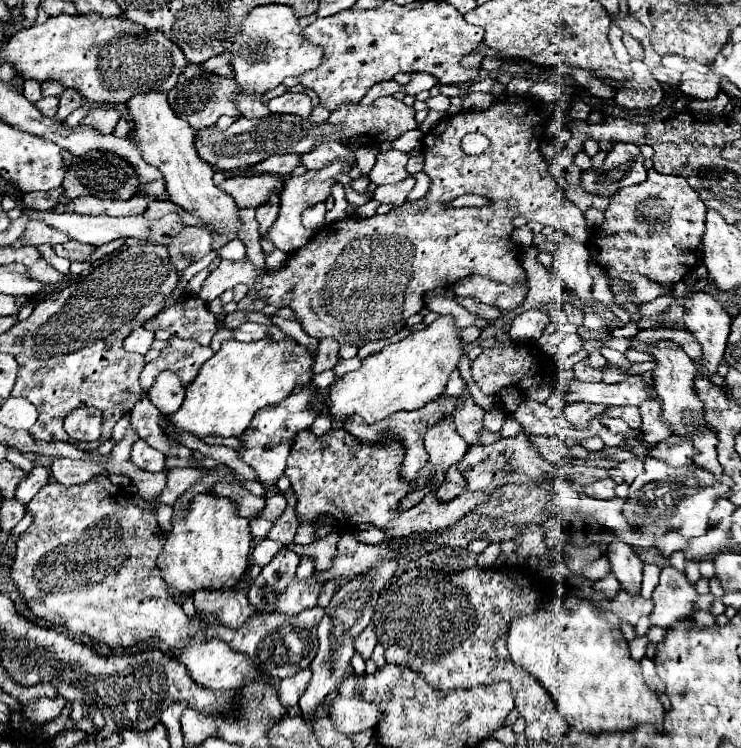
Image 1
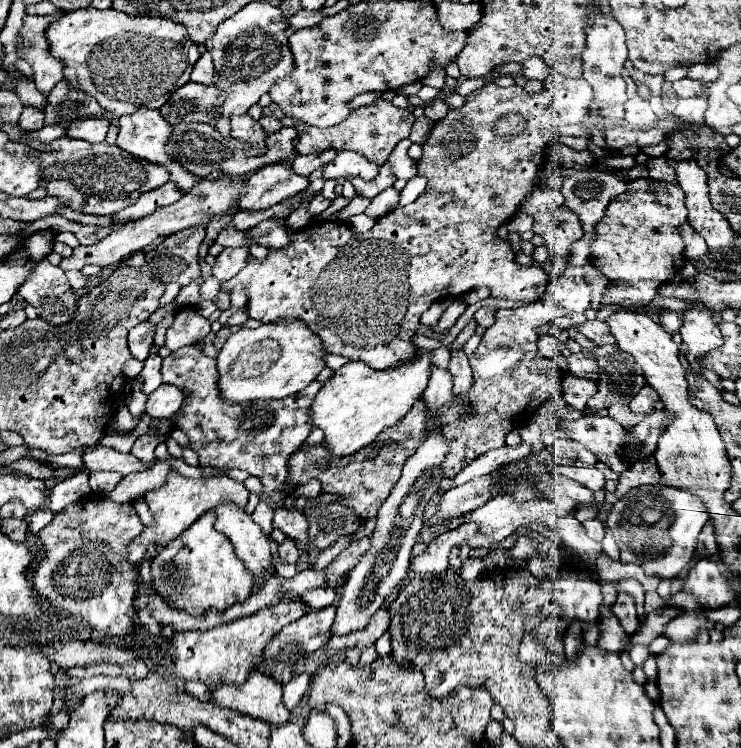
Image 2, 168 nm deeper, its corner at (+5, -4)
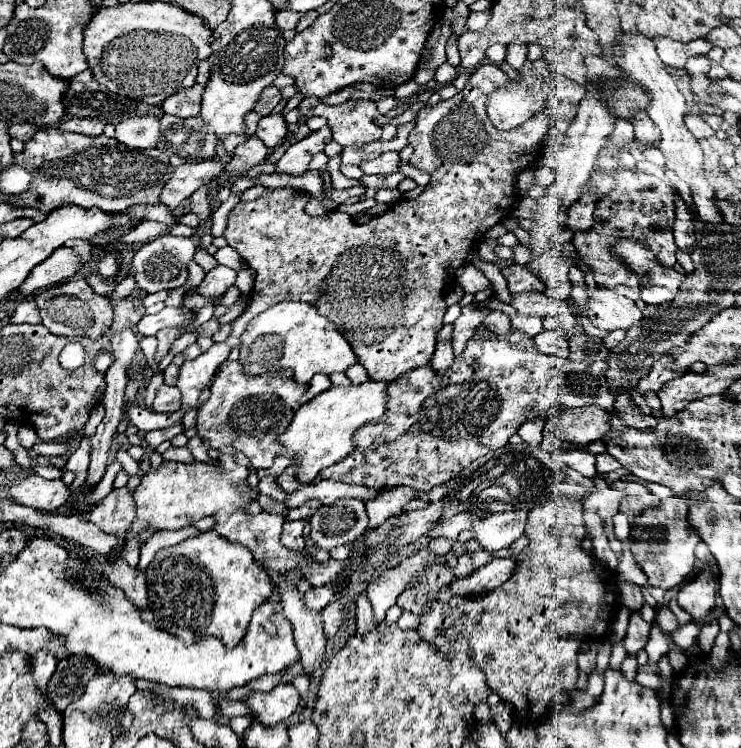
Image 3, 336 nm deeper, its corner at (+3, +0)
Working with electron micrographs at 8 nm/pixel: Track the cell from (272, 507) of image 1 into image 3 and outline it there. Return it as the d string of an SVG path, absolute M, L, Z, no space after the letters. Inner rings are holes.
M309 500L307 504L303 504L303 506L299 506L299 508L287 510L285 520L309 520L309 516L311 516L319 506L321 506L319 500Z

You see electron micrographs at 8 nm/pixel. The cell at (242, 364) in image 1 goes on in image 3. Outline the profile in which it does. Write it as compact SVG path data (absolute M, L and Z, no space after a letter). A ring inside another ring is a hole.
M281 302L253 318L241 336L239 362L247 376L261 376L273 370L293 370L297 384L307 384L315 374L345 372L357 356L351 344L335 330L335 324L317 314L311 304Z

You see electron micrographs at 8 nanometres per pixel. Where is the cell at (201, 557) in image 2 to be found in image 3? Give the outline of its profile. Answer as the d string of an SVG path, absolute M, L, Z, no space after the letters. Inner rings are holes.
M215 530L201 532L199 536L187 538L171 548L159 550L155 560L145 570L145 574L147 574L149 606L155 616L155 626L161 630L169 630L175 636L181 636L185 644L189 640L195 640L197 634L207 634L207 636L217 636L227 648L233 648L239 642L241 634L245 634L253 610L261 602L265 602L273 592L273 584L269 584L269 578L265 576L265 572L261 572L261 566L255 562L249 548L219 536Z

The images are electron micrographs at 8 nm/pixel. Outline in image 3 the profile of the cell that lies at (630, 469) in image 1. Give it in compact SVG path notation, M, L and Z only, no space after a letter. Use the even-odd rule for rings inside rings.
M607 452L596 455L596 469L600 473L609 473L621 467L621 464Z

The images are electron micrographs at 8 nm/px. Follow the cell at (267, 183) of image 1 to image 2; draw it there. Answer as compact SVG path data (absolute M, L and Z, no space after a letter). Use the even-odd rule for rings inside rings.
M201 180L191 192L187 192L175 204L159 208L155 214L145 216L141 220L123 224L119 230L113 230L107 238L103 238L97 244L77 246L69 258L61 258L59 266L63 270L81 270L87 264L97 264L97 266L115 264L115 262L123 260L125 256L131 256L131 254L143 250L157 236L171 236L171 234L175 234L175 232L179 232L183 228L191 228L195 224L203 224L203 222L207 222L209 216L211 216L211 220L223 218L223 214L241 198L241 190L243 190L243 180L213 180L213 182L211 180Z

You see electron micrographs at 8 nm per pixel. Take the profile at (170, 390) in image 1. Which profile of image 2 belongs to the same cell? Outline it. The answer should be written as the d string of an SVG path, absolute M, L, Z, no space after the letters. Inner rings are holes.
M161 384L149 394L145 412L153 418L171 418L183 404L183 392L171 384Z

